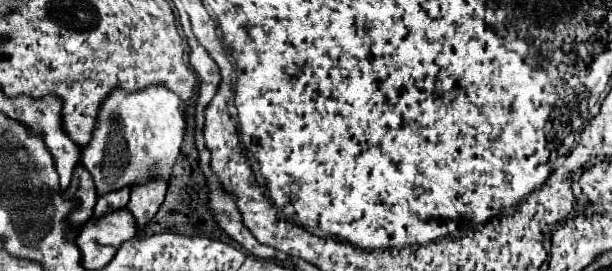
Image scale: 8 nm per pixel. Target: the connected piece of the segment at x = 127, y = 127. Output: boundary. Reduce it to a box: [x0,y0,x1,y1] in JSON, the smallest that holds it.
[82,85,184,197]

